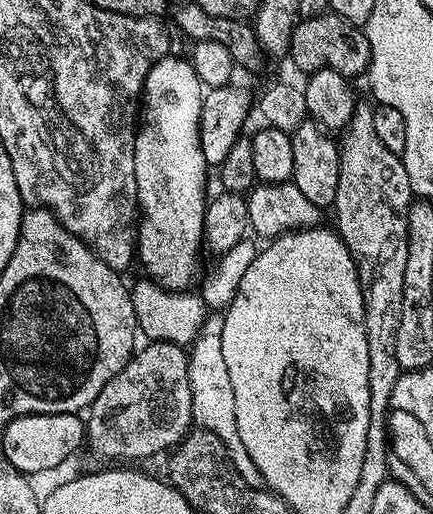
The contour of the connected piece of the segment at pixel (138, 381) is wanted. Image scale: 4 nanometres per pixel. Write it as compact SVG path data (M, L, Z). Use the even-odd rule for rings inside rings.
M150 341L134 353L87 407L87 446L101 458L114 458L117 464L133 464L136 458L153 458L172 451L189 433L192 422L186 347Z

